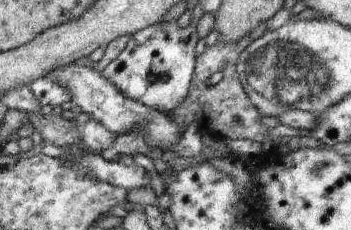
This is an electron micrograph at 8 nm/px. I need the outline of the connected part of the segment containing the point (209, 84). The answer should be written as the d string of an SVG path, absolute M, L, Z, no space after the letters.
M264 22L253 29L247 37L241 37L237 43L218 41L197 56L194 75L191 79L189 91L187 91L187 97L183 97L183 101L179 101L179 105L173 111L167 111L165 117L171 123L175 123L175 127L181 129L181 133L185 133L185 129L189 125L195 125L201 136L211 135L231 140L251 139L251 141L261 143L265 154L273 153L275 156L285 155L289 151L297 151L301 147L329 149L329 146L321 141L307 136L269 139L267 128L261 123L262 116L255 109L255 105L251 103L249 95L245 93L245 89L243 89L241 81L239 81L236 64L239 55L248 45L264 35L264 31L266 31L265 26L266 23Z

